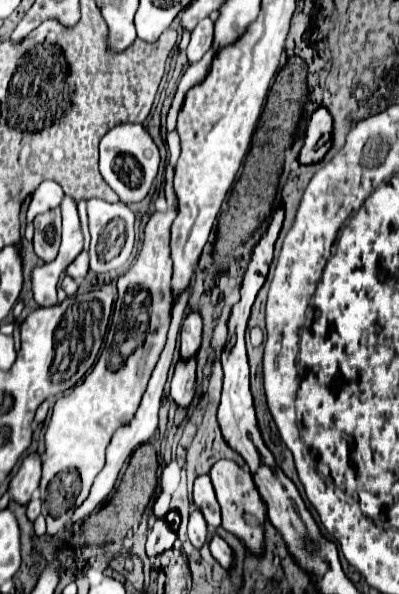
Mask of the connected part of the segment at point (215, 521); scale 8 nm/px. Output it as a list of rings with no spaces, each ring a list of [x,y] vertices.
[[[201,475],[195,479],[193,501],[195,501],[195,507],[203,513],[207,525],[217,529],[221,525],[221,513],[219,513],[219,503],[215,499],[215,491],[209,475]]]

